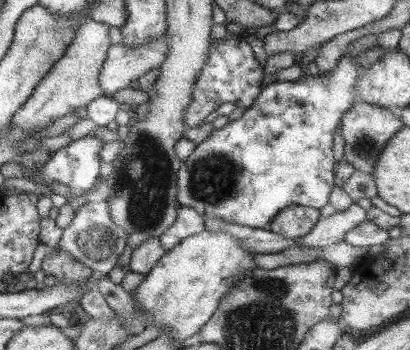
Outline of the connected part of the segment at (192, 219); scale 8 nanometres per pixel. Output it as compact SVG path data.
M178 206L177 208L174 224L163 231L158 238L165 252L170 251L176 243L180 243L180 239L186 239L186 237L205 229L203 220L193 210L190 210L190 207Z

